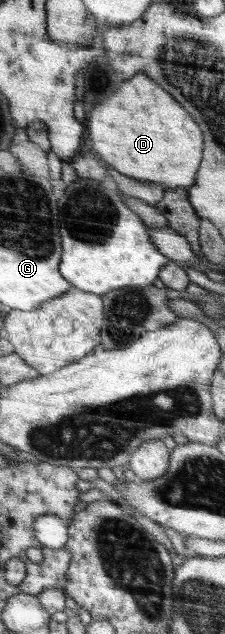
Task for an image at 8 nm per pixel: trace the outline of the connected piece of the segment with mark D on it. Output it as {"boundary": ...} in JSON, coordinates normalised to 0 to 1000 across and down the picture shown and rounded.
{"boundary":[[[609,115],[556,128],[467,162],[440,162],[396,185],[413,235],[547,276],[680,285],[742,298],[840,297],[893,257],[902,213],[858,185],[689,128]]]}

